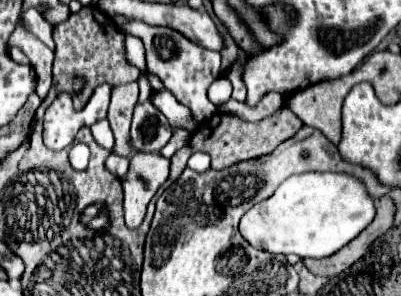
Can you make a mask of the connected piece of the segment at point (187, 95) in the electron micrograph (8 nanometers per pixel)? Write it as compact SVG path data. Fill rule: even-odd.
M126 22L126 24L120 24L118 28L124 34L138 36L144 42L148 72L158 76L164 88L170 90L180 104L190 108L196 122L204 122L212 114L216 114L216 106L208 100L206 90L220 76L220 54L218 52L192 44L188 38L184 38L180 32L172 28L156 28L144 22Z

